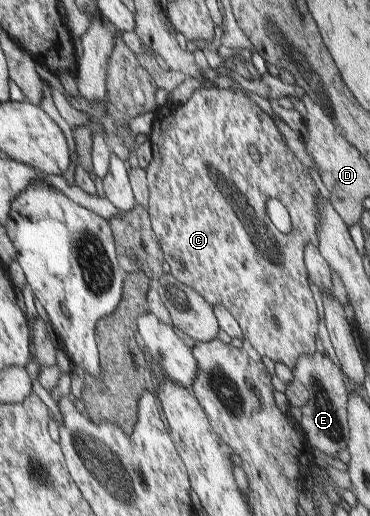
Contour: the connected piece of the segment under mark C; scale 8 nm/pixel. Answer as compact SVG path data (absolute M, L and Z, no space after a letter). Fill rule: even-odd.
M215 84L212 87L200 87L178 106L168 104L165 109L159 108L155 112L156 124L153 125L149 136L151 146L151 160L145 171L149 200L147 213L151 228L157 237L163 258L169 264L169 272L175 280L183 282L185 286L193 288L207 304L221 305L235 318L242 332L242 338L247 340L260 356L266 356L272 362L282 362L292 370L298 357L317 353L317 338L321 338L321 306L317 306L317 294L313 294L313 282L309 282L308 267L305 266L305 249L309 244L317 245L319 233L320 215L317 210L317 182L313 182L313 170L305 166L305 162L299 162L297 154L289 150L289 142L281 138L281 126L273 122L273 116L261 110L247 96L243 96L241 90L235 88L219 88ZM269 198L275 198L283 204L289 215L290 229L287 234L279 232L273 222L267 218L265 202Z

